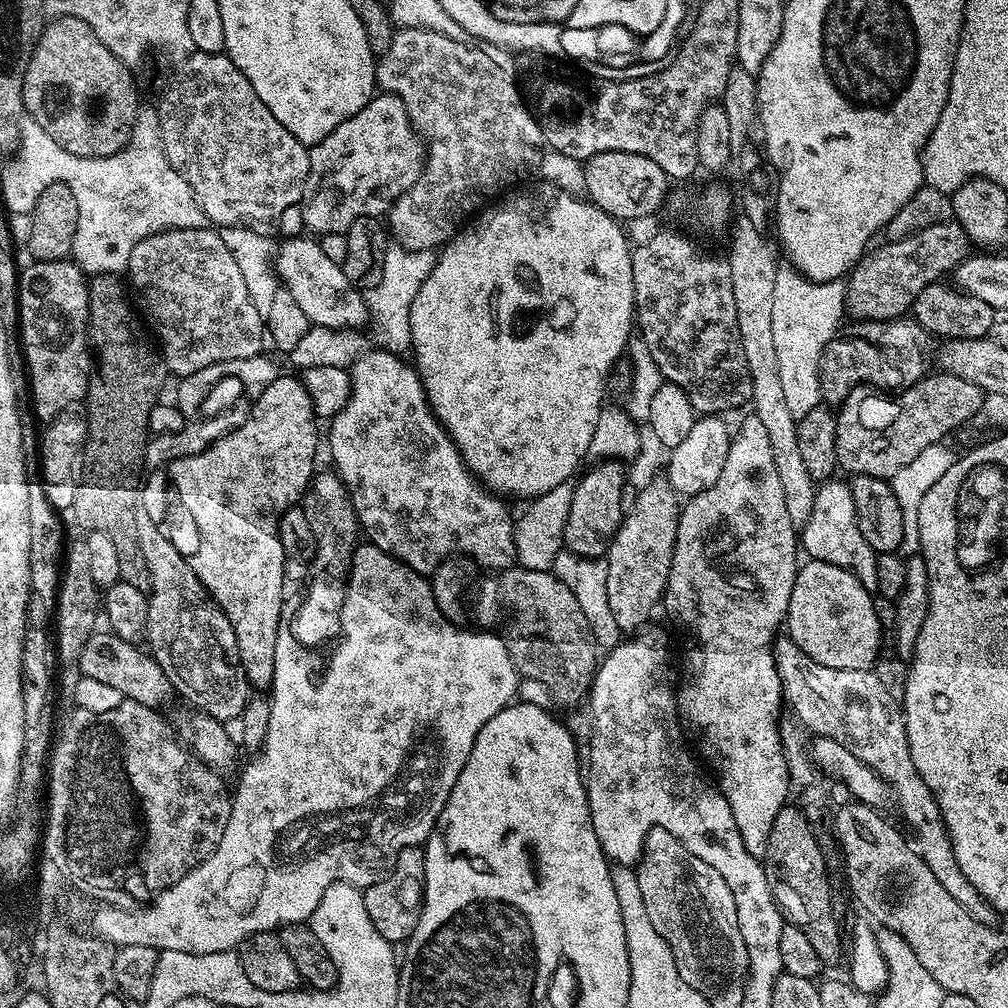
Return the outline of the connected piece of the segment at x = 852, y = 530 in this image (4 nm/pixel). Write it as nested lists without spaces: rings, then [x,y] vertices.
[[[833,478],[817,487],[814,510],[810,510],[810,518],[802,524],[802,548],[809,552],[807,555],[811,559],[850,570],[868,592],[878,593],[878,553],[872,549],[870,542],[866,542],[858,526],[851,483],[844,481],[843,484],[840,478]]]

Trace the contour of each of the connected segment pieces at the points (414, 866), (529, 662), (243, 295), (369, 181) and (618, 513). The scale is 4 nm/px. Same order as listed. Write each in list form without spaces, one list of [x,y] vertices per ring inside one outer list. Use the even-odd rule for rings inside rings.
[[[417,846],[402,850],[391,874],[363,889],[366,914],[370,914],[374,930],[378,930],[378,934],[382,934],[382,938],[389,940],[393,946],[409,940],[414,934],[414,926],[418,926],[418,918],[424,905],[425,878],[424,850]]]
[[[509,566],[497,571],[480,588],[480,612],[488,620],[496,624],[504,624],[498,628],[508,648],[510,658],[514,662],[521,677],[542,682],[545,693],[552,694],[560,704],[576,704],[589,695],[592,678],[598,667],[598,647],[589,631],[586,618],[579,608],[578,599],[567,585],[554,576],[551,571],[523,569]]]
[[[205,226],[168,228],[165,232],[154,234],[134,246],[126,269],[127,283],[130,288],[132,283],[136,291],[135,303],[138,308],[140,303],[139,311],[142,316],[144,311],[143,319],[154,336],[156,331],[155,339],[158,341],[158,351],[164,358],[164,367],[176,378],[194,374],[194,370],[206,370],[206,366],[214,366],[218,362],[254,358],[261,355],[263,348],[260,347],[264,342],[266,344],[265,317],[254,310],[242,270],[238,270],[238,262],[234,262],[234,254],[230,254],[223,235],[211,230],[216,231]]]
[[[387,94],[373,95],[372,101],[362,110],[358,110],[354,118],[342,122],[342,126],[322,138],[322,142],[311,145],[308,153],[307,183],[310,191],[302,204],[305,229],[320,236],[332,232],[345,233],[358,218],[383,217],[392,211],[392,203],[402,194],[406,194],[406,190],[410,190],[414,182],[418,182],[424,169],[425,155],[425,145],[413,128],[406,114],[406,106],[402,106],[400,99]]]
[[[601,460],[591,466],[593,468],[588,473],[585,471],[579,477],[580,482],[575,483],[570,514],[564,527],[564,548],[586,559],[600,558],[607,553],[626,515],[622,510],[622,486],[626,482],[625,465],[615,460]]]

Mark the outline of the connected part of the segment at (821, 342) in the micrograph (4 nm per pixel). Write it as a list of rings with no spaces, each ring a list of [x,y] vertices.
[[[792,270],[789,276],[777,275],[774,282],[774,347],[778,353],[778,375],[782,378],[782,391],[786,394],[786,406],[794,417],[810,414],[810,410],[821,407],[820,359],[826,346],[837,339],[840,323],[846,320],[846,294],[848,289],[843,279],[809,280],[799,271]]]

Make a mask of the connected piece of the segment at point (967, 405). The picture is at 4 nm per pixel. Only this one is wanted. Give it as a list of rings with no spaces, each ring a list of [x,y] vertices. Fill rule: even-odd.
[[[939,374],[940,376],[925,375],[914,386],[897,391],[895,394],[872,394],[864,396],[863,387],[855,388],[844,401],[836,417],[836,462],[852,476],[873,476],[879,480],[891,481],[902,466],[907,466],[926,450],[926,446],[939,444],[951,434],[955,428],[963,426],[967,420],[980,416],[980,407],[986,393],[974,382],[966,382],[957,376]]]

